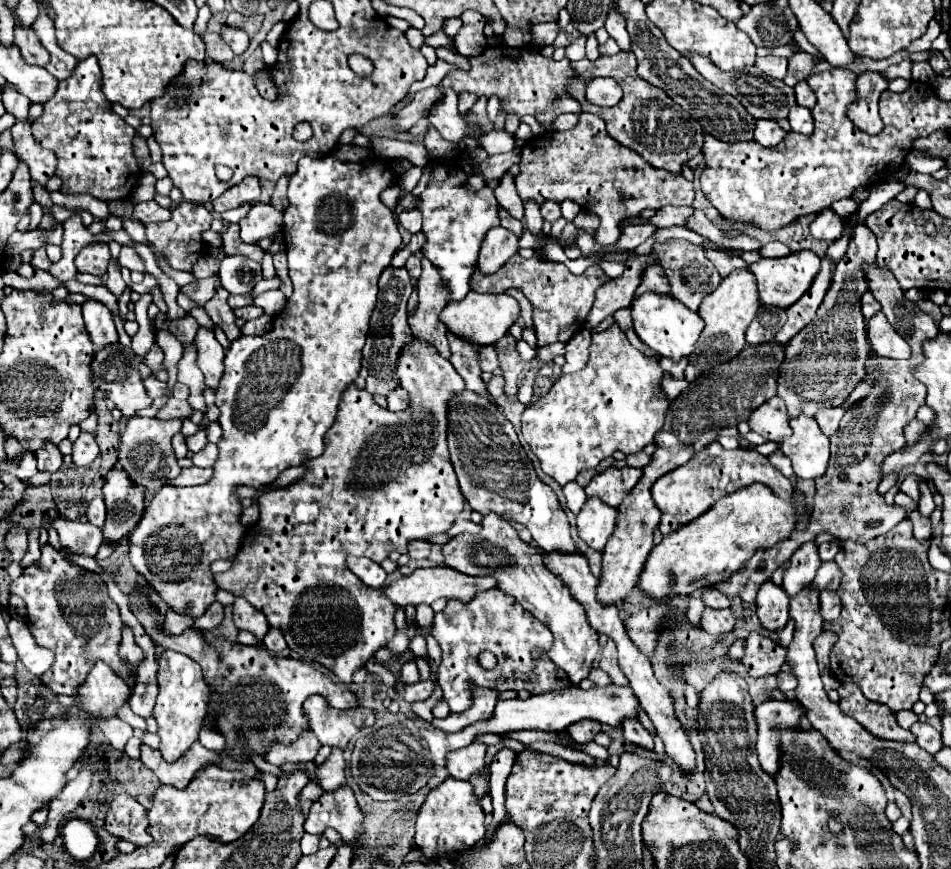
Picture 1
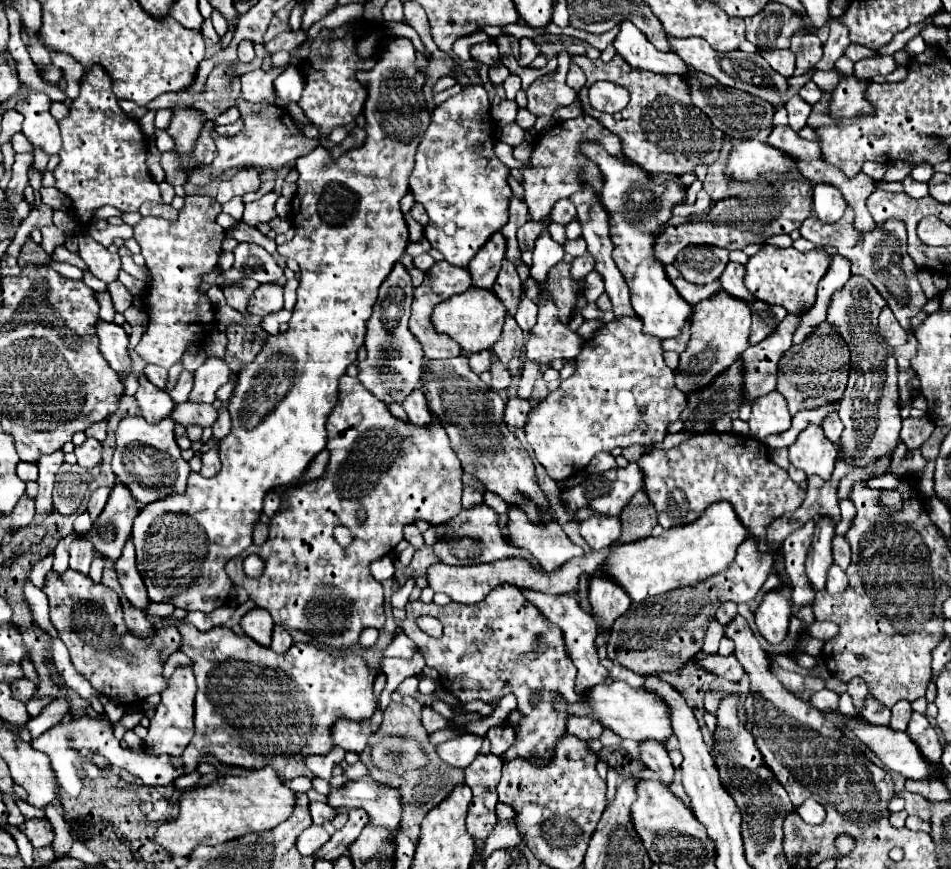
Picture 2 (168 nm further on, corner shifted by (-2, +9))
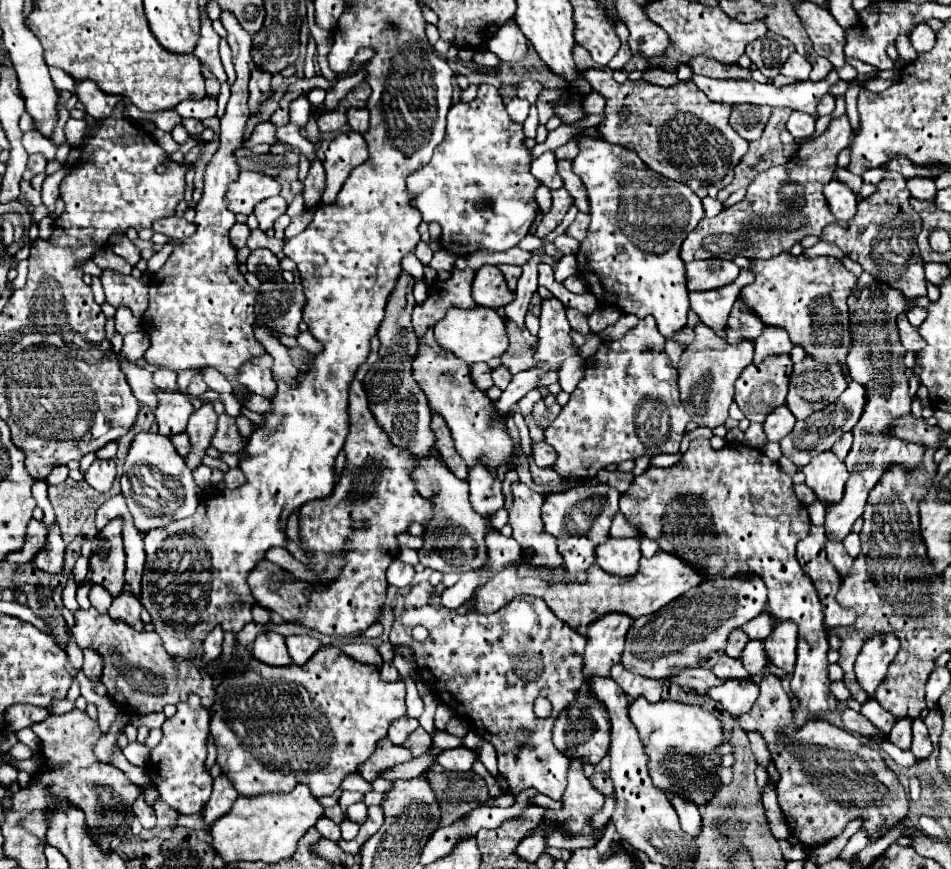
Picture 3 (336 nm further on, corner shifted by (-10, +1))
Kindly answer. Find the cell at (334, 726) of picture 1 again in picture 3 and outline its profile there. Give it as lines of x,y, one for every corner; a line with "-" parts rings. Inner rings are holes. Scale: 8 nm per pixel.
387,737
381,739
373,751
373,755
359,765
357,773
365,779
365,781
373,781
377,777
377,773
381,769
389,769
393,765
399,765
399,763
405,763
411,759
411,753
401,747
401,745
395,745
391,743

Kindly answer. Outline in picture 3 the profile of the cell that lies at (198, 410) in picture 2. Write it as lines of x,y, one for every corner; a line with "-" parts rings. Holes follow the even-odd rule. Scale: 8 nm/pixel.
227,413
219,415
217,419
217,429
215,429
215,435
211,439
211,445
215,449
219,449
221,453
233,453
233,455
239,455
241,449
243,449
243,439
237,431
237,425
235,425
235,419
229,417

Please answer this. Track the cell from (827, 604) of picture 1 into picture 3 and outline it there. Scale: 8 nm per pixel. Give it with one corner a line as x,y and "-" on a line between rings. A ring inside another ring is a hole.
825,543
825,549
829,563
839,571
841,577
845,577
853,565
853,559
847,555
847,551
843,551
841,543

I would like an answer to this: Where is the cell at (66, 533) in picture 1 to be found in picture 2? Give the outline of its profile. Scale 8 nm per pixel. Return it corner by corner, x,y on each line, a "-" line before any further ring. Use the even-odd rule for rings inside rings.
75,537
73,543
71,543
69,555
71,555
69,569
87,575
89,573
89,567
91,567
91,561
93,561
93,555
95,555
89,537

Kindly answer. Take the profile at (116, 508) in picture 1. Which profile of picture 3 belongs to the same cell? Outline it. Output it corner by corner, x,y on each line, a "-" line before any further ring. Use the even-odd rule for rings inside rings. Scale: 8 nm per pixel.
117,517
99,531
93,539
93,553
89,559
91,579
103,585
113,597
117,597
123,587
123,571
125,571
125,551
123,551
123,519

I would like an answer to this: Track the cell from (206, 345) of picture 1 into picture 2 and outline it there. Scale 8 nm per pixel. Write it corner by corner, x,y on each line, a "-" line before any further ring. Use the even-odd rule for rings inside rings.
209,357
197,371
195,371
195,385
189,393
189,401
193,403
213,403
215,391
227,383
231,371
223,359

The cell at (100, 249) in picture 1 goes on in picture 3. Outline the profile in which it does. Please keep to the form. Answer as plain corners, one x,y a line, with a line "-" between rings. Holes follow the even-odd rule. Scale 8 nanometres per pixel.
115,269
101,271
101,283
105,291
107,303
113,307
129,307
137,317
141,317
147,309
147,279
133,279
131,275
123,275

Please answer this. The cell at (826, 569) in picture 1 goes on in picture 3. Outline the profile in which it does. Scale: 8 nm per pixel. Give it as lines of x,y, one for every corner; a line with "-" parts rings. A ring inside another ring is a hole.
857,533
847,535
847,539
843,541
843,545
845,545
847,553
849,553
853,559
855,559
855,557
861,553
861,543
859,543
859,535
857,535

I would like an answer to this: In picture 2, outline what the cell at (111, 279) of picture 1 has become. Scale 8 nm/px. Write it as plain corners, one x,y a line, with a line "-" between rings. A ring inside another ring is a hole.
113,281
107,285
109,293
111,293
111,301
113,301
113,309
117,313
123,313
127,307
131,307
133,303
133,295
127,291
127,287
121,281

